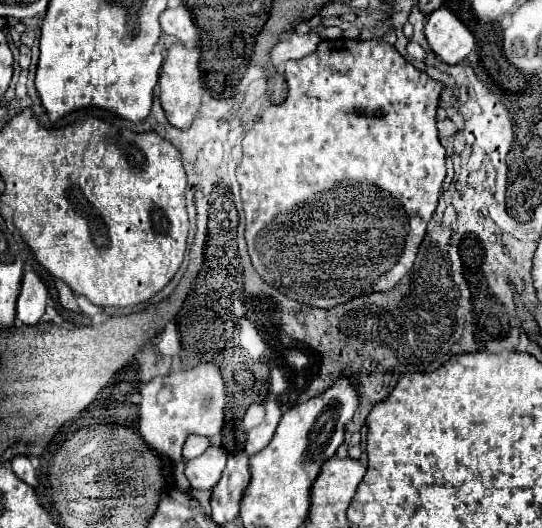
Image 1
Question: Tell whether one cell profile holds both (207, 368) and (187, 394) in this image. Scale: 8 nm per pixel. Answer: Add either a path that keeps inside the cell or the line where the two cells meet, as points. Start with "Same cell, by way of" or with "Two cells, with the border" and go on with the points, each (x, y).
Same cell, by way of (198, 382)

